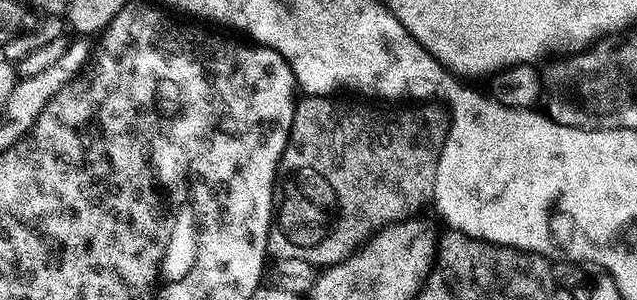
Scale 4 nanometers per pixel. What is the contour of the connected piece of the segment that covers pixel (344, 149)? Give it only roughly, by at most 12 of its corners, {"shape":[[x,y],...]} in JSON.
{"shape":[[294,104],[266,250],[340,262],[434,194],[426,105]]}

